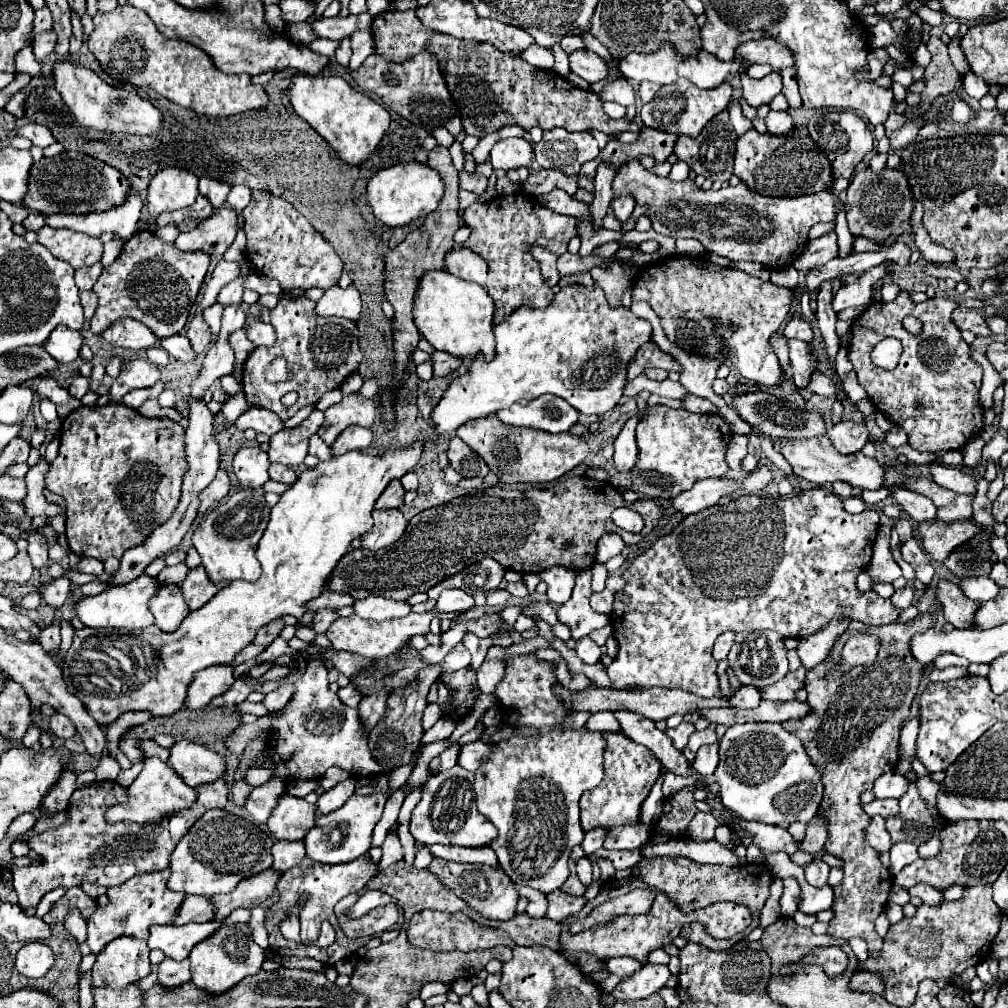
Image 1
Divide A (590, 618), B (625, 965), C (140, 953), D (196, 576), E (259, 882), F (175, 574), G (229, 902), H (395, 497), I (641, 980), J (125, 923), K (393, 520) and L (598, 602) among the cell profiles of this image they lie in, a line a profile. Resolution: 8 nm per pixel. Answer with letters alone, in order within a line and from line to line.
A
B
C
D
E G
F
H
I
J
K
L

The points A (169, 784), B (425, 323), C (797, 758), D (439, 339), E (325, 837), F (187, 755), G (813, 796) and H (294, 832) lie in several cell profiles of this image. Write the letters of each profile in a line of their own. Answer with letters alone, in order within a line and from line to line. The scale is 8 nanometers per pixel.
A
B D
C G
E
F
H

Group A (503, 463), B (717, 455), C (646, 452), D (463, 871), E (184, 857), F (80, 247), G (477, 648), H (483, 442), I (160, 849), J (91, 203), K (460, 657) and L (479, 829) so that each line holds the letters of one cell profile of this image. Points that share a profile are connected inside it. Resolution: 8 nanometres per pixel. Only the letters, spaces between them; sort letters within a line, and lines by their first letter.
A H
B C
D
E
F
G
I
J
K
L

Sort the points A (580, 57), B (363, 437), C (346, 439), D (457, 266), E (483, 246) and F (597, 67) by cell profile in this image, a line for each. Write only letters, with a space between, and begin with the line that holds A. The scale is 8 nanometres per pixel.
A F
B C
D
E

